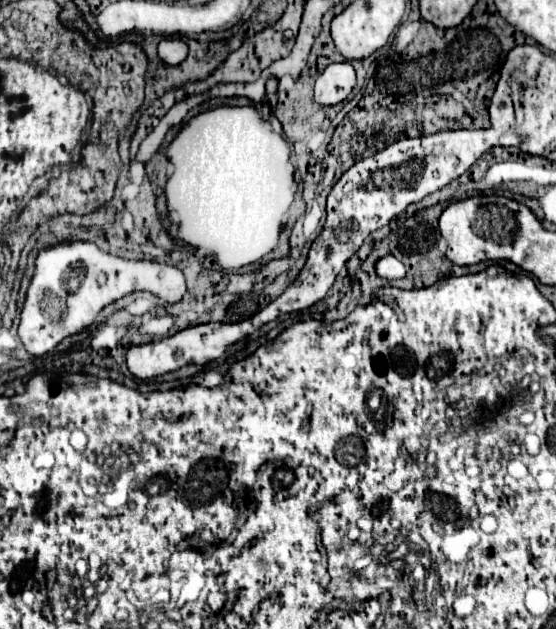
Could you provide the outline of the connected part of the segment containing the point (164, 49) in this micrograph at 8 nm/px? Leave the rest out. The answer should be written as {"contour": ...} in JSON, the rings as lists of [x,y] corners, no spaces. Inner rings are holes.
{"contour":[[[162,39],[158,45],[158,57],[164,65],[180,65],[188,55],[188,45],[182,39]]]}

